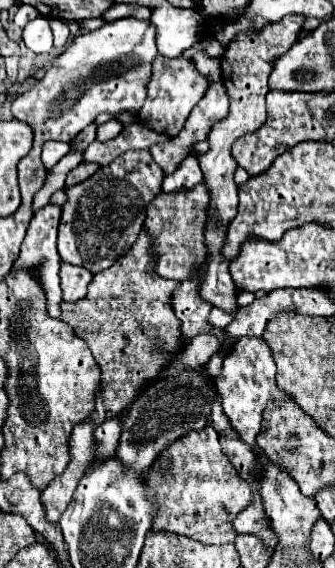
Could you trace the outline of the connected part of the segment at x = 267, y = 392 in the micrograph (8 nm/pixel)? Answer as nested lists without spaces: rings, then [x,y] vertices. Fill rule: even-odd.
[[[239,338],[231,350],[231,354],[223,360],[223,370],[219,378],[215,378],[215,386],[221,396],[221,406],[225,416],[229,418],[231,428],[239,434],[239,438],[255,448],[255,438],[261,430],[261,414],[263,406],[271,400],[285,402],[289,400],[283,390],[277,388],[275,382],[275,362],[271,358],[271,352],[267,350],[267,344],[263,338]]]

